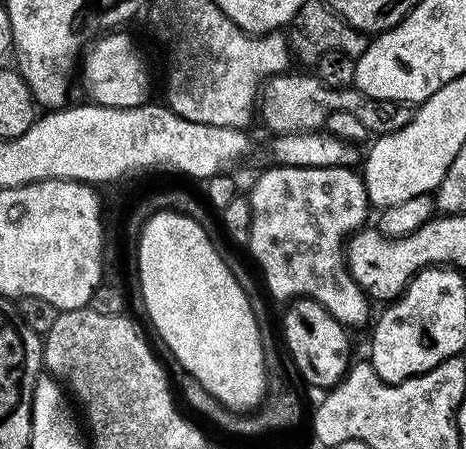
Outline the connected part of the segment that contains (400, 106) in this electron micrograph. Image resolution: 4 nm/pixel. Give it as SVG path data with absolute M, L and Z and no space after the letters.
M315 74L292 75L271 76L260 89L258 120L269 128L269 133L281 136L299 132L319 132L327 125L330 114L335 112L354 114L354 118L358 118L358 122L362 122L362 126L366 126L366 130L373 137L394 134L412 121L413 109L403 100L370 98L355 86L331 88L330 85L324 85Z

